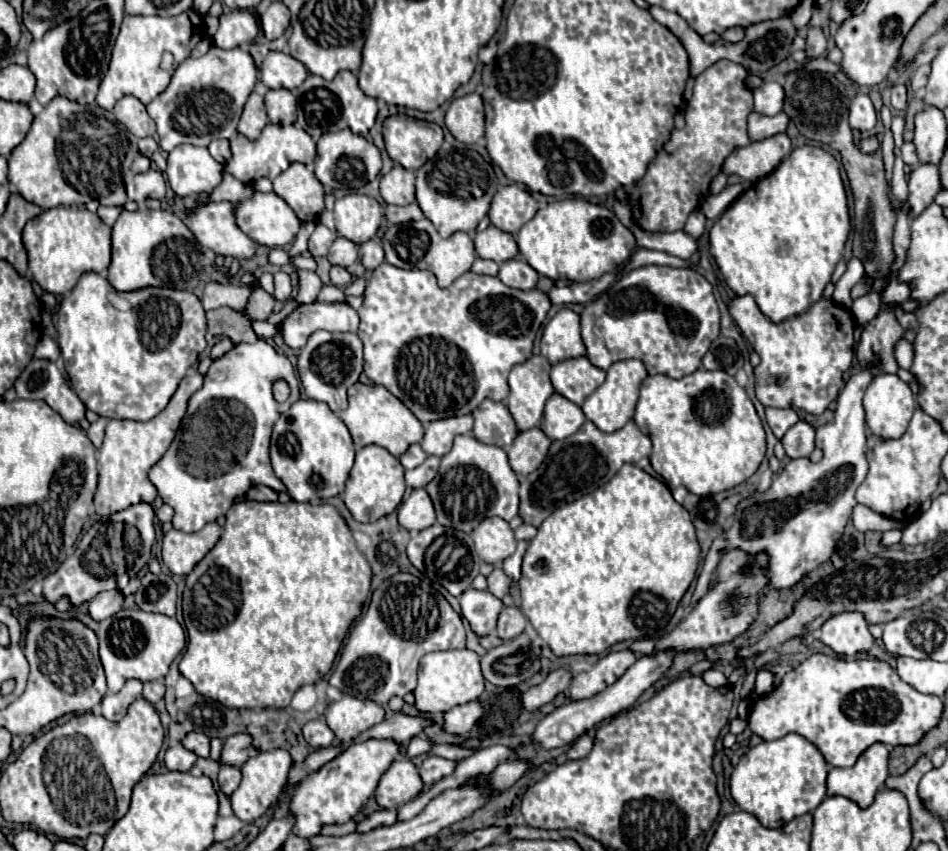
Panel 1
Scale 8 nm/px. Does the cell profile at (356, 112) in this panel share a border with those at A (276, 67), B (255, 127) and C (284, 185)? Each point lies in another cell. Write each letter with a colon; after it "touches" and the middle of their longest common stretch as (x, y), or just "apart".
A: touches (301, 83)
B: apart
C: apart

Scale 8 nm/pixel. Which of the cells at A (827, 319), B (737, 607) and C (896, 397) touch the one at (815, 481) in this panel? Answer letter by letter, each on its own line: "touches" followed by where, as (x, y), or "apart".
A: touches (841, 390)
B: touches (754, 553)
C: touches (862, 403)

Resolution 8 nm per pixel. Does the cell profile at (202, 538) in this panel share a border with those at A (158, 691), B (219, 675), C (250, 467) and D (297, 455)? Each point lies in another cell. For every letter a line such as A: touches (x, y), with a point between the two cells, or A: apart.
A: apart
B: touches (206, 553)
C: touches (194, 531)
D: apart

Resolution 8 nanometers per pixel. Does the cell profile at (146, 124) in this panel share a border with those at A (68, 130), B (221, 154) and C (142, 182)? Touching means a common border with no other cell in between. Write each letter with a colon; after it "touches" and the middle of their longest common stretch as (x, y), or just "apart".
A: touches (125, 127)
B: apart
C: apart

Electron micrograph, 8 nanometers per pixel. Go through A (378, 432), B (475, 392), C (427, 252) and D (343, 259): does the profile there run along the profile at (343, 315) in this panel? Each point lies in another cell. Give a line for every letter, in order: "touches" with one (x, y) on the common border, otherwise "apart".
A: apart
B: touches (359, 320)
C: apart
D: apart

